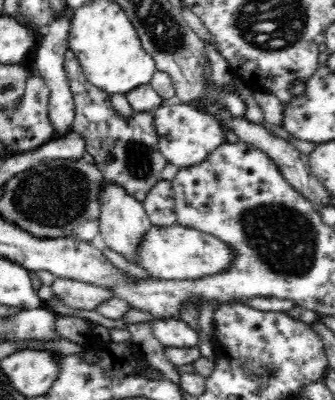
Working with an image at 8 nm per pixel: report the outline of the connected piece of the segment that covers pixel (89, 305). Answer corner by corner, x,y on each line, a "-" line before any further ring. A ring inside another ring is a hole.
55,277
51,284
52,295
75,310
92,311
100,303
115,297
112,290
83,281

